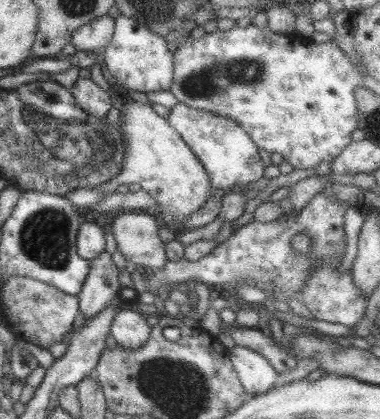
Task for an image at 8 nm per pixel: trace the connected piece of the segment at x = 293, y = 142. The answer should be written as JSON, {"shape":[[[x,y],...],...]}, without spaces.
{"shape":[[[234,25],[226,31],[212,31],[205,33],[202,37],[194,39],[188,35],[187,39],[178,45],[178,48],[173,52],[173,76],[172,83],[168,90],[179,100],[180,103],[186,104],[190,108],[197,108],[204,112],[213,112],[218,116],[225,116],[233,120],[240,128],[250,137],[250,140],[262,150],[282,156],[282,160],[286,164],[290,164],[292,168],[316,168],[320,162],[330,162],[338,156],[339,152],[351,141],[350,134],[357,126],[357,104],[353,97],[353,92],[356,87],[362,87],[363,70],[360,65],[350,61],[350,58],[334,43],[324,42],[318,44],[298,34],[289,33],[277,34],[271,31],[268,27],[260,29],[256,25],[246,25],[239,27]]]}

